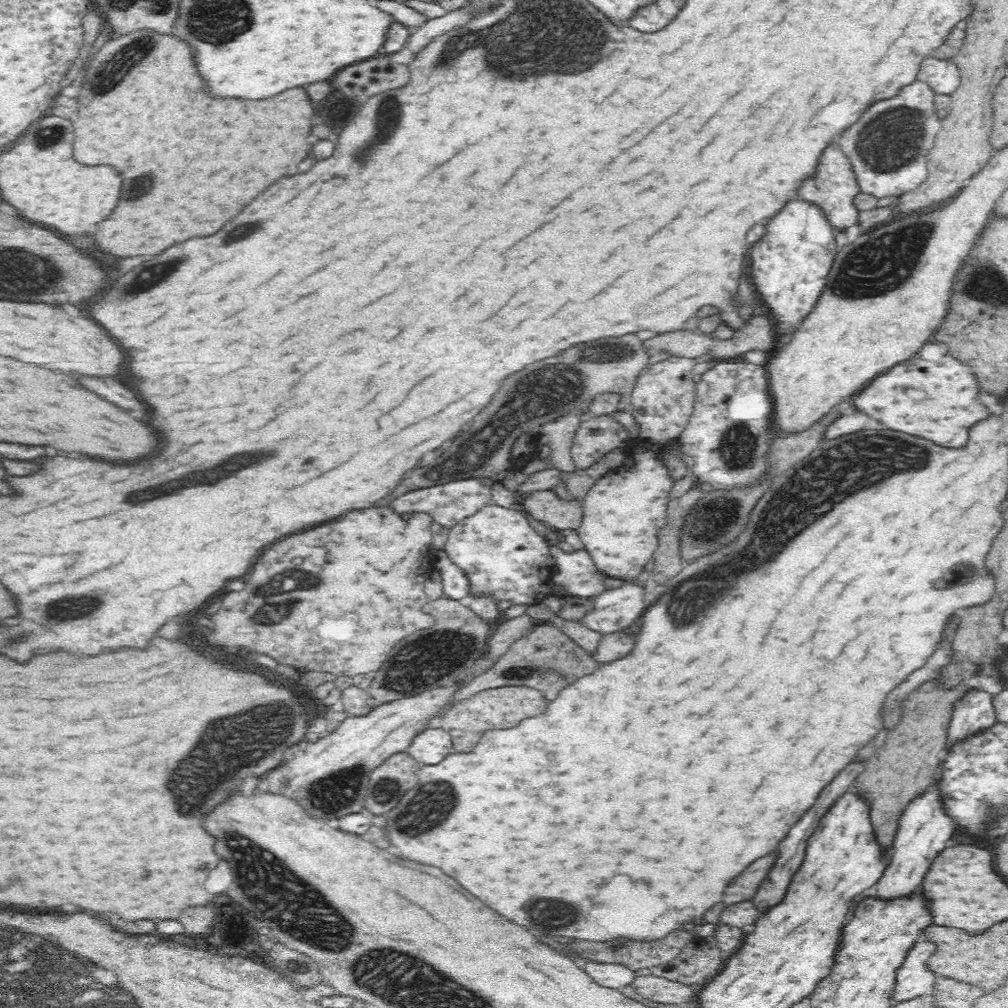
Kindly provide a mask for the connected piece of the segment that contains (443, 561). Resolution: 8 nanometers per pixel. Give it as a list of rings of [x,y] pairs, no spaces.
[[[434,550],[436,562],[434,562],[434,570],[440,572],[440,580],[442,580],[442,595],[445,598],[459,601],[467,596],[468,581],[465,574],[446,556],[441,550]]]

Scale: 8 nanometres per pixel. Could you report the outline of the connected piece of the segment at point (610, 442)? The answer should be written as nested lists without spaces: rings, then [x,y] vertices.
[[[609,415],[585,417],[570,448],[575,468],[586,471],[610,451],[621,450],[628,440],[626,429]]]

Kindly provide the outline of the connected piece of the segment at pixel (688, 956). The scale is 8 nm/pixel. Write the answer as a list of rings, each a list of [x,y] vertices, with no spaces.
[[[696,936],[668,966],[653,966],[650,974],[699,988],[720,972],[725,961],[714,936]]]

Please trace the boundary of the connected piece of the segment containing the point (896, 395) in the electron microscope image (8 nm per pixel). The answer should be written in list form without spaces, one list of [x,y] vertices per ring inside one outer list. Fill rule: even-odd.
[[[948,353],[944,354],[944,359],[948,360],[948,366],[938,366],[940,376],[936,384],[930,384],[930,380],[920,380],[920,374],[926,370],[918,370],[918,366],[906,366],[898,364],[884,376],[878,376],[872,380],[856,398],[854,404],[864,410],[866,414],[884,420],[890,430],[906,432],[906,434],[916,434],[920,438],[932,440],[938,446],[946,448],[962,448],[968,442],[968,432],[970,428],[986,420],[990,416],[986,406],[974,406],[978,400],[980,388],[976,373],[970,365],[961,362],[961,360],[950,358]],[[944,372],[944,378],[942,378]]]

